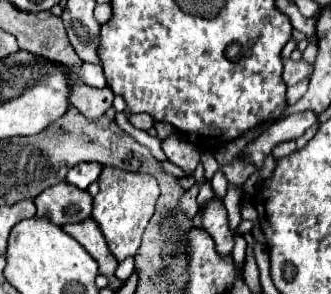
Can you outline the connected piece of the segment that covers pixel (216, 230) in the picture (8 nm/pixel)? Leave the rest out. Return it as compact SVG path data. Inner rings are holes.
M212 198L202 206L202 228L210 232L220 254L232 252L232 230L228 226L228 212L220 198Z

